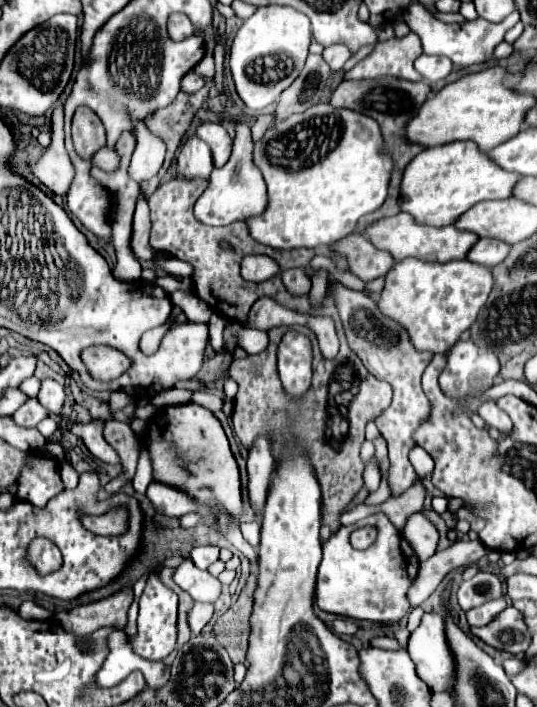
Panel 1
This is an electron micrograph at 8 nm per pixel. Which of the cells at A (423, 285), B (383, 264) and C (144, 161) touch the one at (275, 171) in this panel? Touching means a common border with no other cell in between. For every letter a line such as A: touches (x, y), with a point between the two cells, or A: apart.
A: apart
B: touches (342, 238)
C: apart

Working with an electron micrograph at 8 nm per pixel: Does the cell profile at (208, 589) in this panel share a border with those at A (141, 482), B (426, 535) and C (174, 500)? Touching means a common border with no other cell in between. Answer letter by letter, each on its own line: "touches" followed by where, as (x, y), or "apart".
A: apart
B: apart
C: apart

